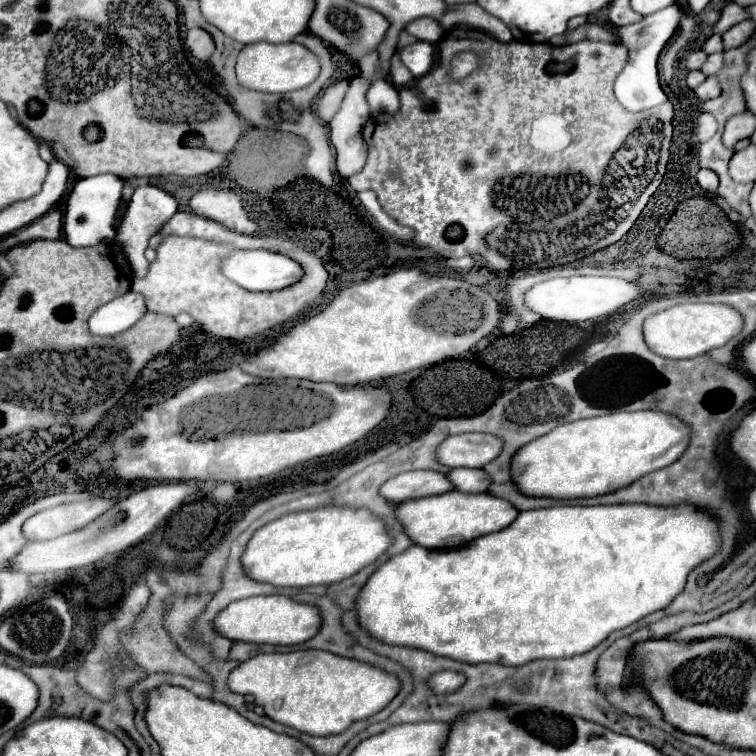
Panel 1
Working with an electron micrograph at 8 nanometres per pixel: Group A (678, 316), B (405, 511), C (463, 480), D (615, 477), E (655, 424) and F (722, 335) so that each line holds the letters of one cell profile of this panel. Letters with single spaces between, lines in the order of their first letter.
A F
B
C
D E

